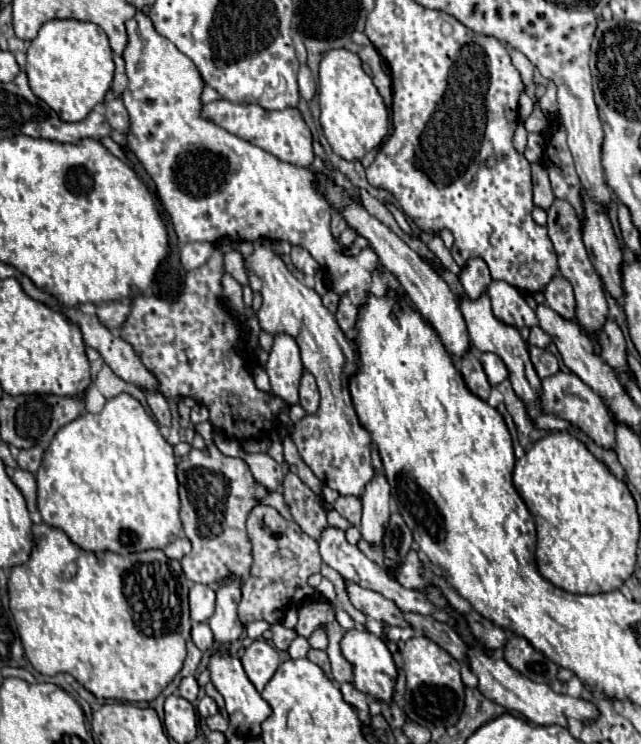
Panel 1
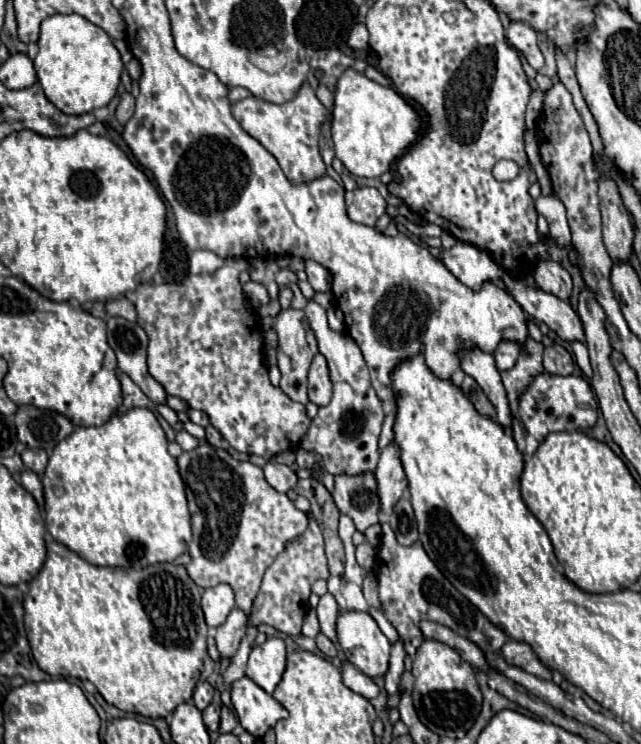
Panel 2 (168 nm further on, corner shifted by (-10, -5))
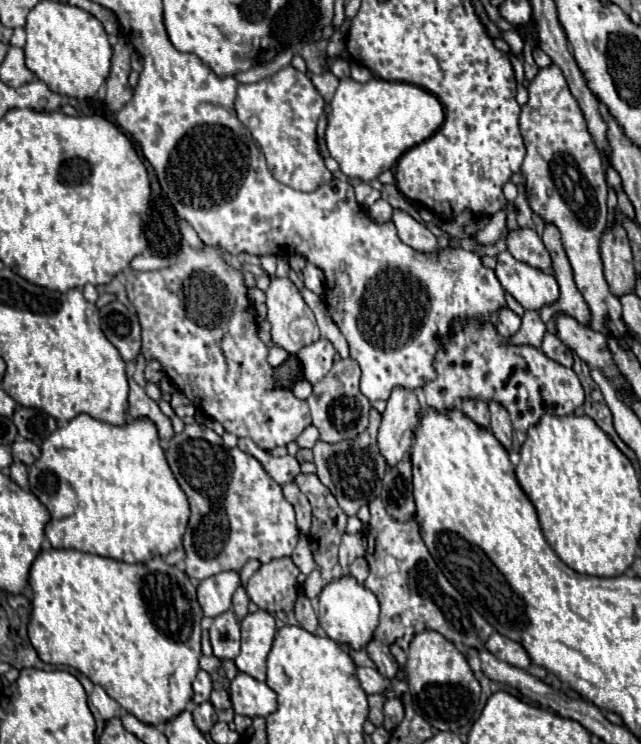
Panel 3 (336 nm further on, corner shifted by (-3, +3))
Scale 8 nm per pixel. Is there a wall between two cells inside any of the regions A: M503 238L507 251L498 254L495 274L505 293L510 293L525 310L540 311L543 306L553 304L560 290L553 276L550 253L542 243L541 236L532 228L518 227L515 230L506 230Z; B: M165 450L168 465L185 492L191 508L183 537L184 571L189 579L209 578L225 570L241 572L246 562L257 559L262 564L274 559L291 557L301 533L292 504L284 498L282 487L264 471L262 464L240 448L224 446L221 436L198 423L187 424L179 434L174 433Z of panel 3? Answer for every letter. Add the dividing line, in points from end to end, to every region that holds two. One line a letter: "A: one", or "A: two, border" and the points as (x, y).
A: two, border (506, 251), (509, 251), (519, 260), (552, 273)
B: one

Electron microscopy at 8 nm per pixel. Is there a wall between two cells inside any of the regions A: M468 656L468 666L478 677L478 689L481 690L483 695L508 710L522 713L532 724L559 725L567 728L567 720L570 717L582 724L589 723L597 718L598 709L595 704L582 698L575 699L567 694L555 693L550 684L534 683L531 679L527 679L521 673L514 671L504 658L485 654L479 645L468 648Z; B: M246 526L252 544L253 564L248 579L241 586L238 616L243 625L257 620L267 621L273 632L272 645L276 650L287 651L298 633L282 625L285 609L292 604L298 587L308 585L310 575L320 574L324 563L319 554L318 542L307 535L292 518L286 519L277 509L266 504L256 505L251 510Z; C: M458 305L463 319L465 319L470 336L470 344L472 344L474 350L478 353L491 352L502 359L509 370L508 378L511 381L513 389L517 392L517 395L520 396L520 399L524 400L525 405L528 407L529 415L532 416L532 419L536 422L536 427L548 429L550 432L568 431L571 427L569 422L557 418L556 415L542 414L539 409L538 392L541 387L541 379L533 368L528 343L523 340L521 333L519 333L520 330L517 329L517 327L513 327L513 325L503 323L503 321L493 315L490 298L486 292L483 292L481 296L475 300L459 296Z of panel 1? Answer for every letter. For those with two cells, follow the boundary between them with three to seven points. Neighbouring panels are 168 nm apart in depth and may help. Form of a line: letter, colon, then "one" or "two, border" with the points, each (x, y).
A: one
B: one
C: one

